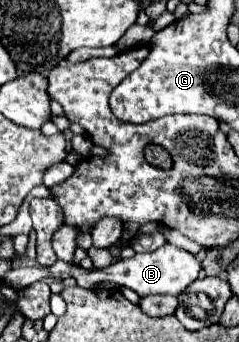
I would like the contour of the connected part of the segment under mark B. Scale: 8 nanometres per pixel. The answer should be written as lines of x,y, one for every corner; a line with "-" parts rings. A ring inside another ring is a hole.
165,243
163,247
159,247
153,253
137,253
135,257
119,259
119,261
115,261
113,265
109,265
105,269
91,269
91,271
87,271
83,267
73,267
73,265
57,259
51,265
49,273
53,277
75,277
77,285
87,287
87,289
93,283
97,283
97,281
113,281
117,285
133,289
139,297
147,297
147,295
173,295
173,297
177,297
179,293
183,293
199,277
201,265
199,265
199,261
191,253
187,253
187,251
183,251
183,249
175,247
175,245

